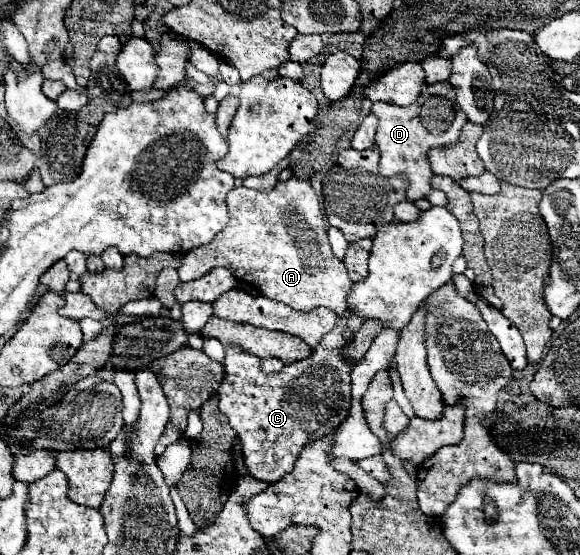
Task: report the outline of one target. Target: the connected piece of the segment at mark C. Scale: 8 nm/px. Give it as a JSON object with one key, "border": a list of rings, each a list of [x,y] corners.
{"border":[[[349,311],[345,319],[337,319],[333,331],[321,339],[310,357],[272,374],[261,371],[259,357],[249,355],[239,347],[227,347],[225,379],[217,391],[219,411],[227,415],[231,429],[237,433],[245,465],[253,477],[261,481],[279,481],[293,471],[295,461],[307,443],[323,439],[349,417],[349,375],[357,361],[343,353],[343,349],[349,345],[345,331],[353,331],[355,335],[361,329],[361,321],[361,317]]]}

